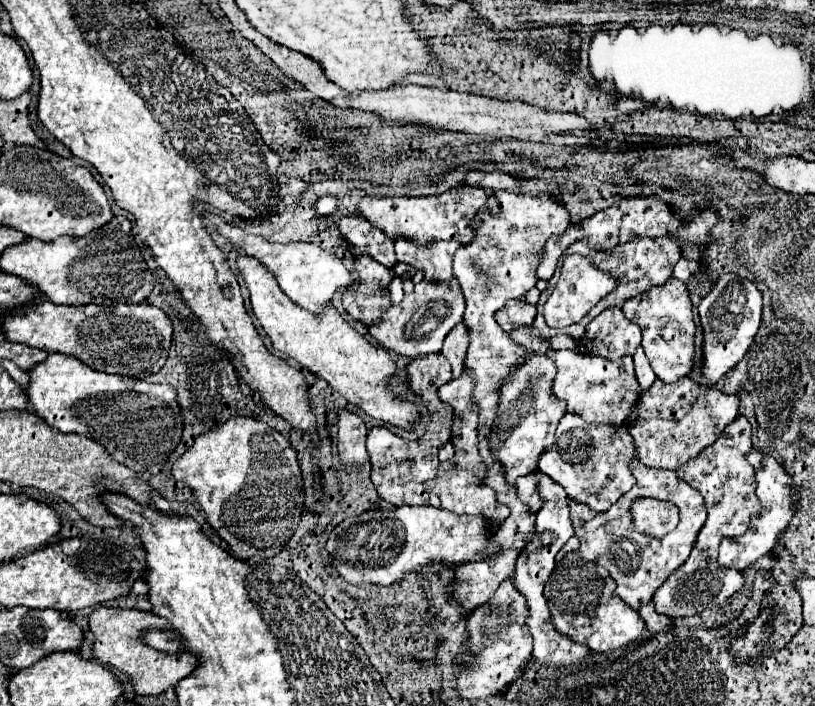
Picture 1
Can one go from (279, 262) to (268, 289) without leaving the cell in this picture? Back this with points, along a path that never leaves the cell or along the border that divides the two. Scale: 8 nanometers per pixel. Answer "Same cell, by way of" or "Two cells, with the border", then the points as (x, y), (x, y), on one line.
Two cells, with the border (241, 254), (250, 255), (259, 260), (262, 266), (265, 266), (274, 275), (280, 290), (288, 298), (293, 299), (298, 306), (317, 315)

